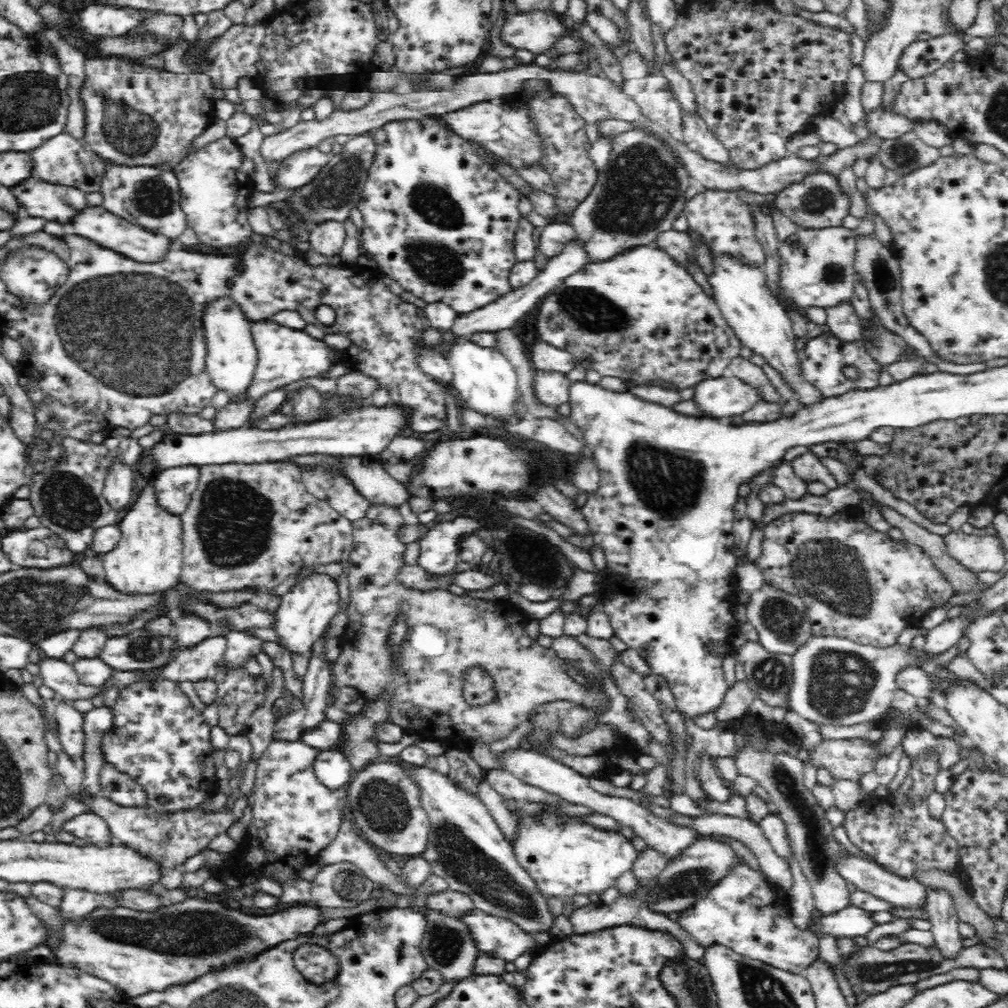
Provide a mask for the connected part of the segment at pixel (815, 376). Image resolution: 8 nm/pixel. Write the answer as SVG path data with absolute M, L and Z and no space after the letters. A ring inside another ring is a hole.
M824 332L806 342L804 348L800 350L800 358L802 367L804 367L804 375L818 385L818 389L822 391L824 398L844 394L854 387L867 389L878 384L880 365L869 353L862 339L856 340L856 342L844 342L838 340L834 335ZM847 366L853 366L858 370L856 380L847 378L842 372L842 369Z

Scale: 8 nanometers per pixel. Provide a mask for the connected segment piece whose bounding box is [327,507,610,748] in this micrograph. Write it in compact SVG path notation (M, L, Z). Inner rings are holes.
M371 507L366 513L364 518L358 520L358 522L354 522L354 539L356 547L348 558L348 582L349 582L349 594L351 596L351 604L348 608L349 621L347 624L347 630L344 633L344 636L341 638L342 640L342 648L341 653L339 654L336 661L332 663L331 669L331 683L329 684L329 690L327 692L327 698L330 698L330 694L336 690L336 688L340 688L342 686L352 686L356 688L359 692L360 697L365 699L372 699L381 695L383 690L386 689L386 693L390 693L390 697L394 699L394 706L392 706L392 710L390 710L390 722L399 725L404 732L406 733L416 733L421 737L425 738L434 738L438 741L444 742L445 744L453 744L453 746L459 748L465 748L465 745L468 742L484 742L484 744L490 744L490 742L502 741L503 738L506 738L510 735L510 732L516 730L518 725L531 717L531 715L535 712L535 710L540 705L545 705L550 702L556 702L560 700L571 702L571 704L575 704L579 706L579 708L583 708L584 710L597 710L597 712L607 712L610 710L610 699L608 695L606 695L606 691L604 691L604 686L600 683L600 681L594 681L593 683L586 683L586 681L578 681L574 675L570 675L568 671L566 671L566 667L564 667L565 660L558 655L556 650L552 647L544 648L539 645L536 639L532 639L528 636L526 631L526 625L530 621L530 619L522 612L522 610L518 610L516 606L514 606L511 602L508 602L508 610L502 606L502 604L498 604L498 602L493 601L485 601L480 598L471 598L468 595L457 596L456 594L450 593L446 588L444 590L428 590L428 591L420 591L413 590L410 587L402 586L395 581L395 574L400 565L406 563L403 559L403 555L407 548L406 545L402 545L400 541L398 541L398 528L404 524L402 519L402 515L396 509L389 509L388 507ZM398 614L405 614L408 618L408 634L406 634L406 642L404 642L402 646L402 654L400 654L400 660L398 660L398 666L393 666L391 664L391 660L389 660L389 650L387 650L387 632L389 626L394 621L394 618L398 616ZM470 668L479 668L483 670L490 676L493 682L493 697L487 703L475 704L475 706L470 706L466 699L464 699L464 684L466 684L466 674L468 674L468 670Z

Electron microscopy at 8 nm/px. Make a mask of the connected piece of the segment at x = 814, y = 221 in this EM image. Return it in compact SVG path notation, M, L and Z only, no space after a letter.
M816 167L808 171L799 181L792 181L787 184L780 192L774 194L771 206L777 208L787 216L792 222L802 228L815 228L829 226L842 226L842 220L850 212L850 198L842 191L838 184L838 176L822 167Z

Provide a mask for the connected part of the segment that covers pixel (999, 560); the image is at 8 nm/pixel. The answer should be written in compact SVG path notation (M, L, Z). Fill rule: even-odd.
M963 531L952 532L945 536L948 553L969 571L1000 572L1006 556L1002 538L996 536L977 536L964 534Z

